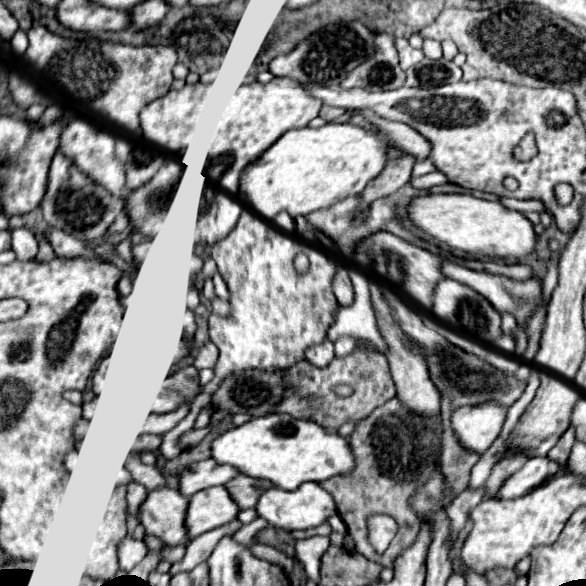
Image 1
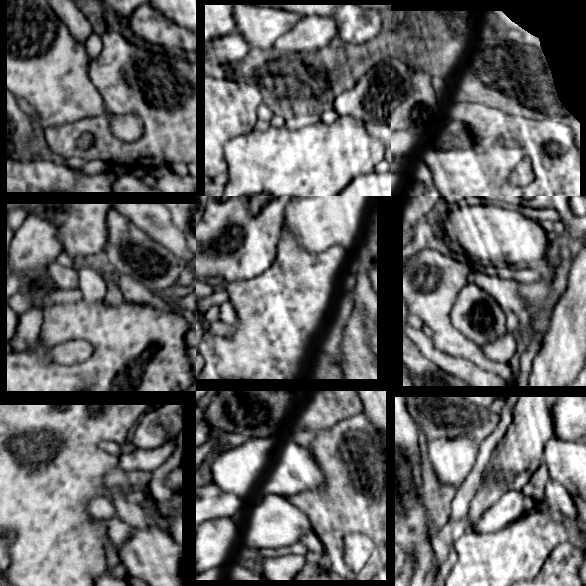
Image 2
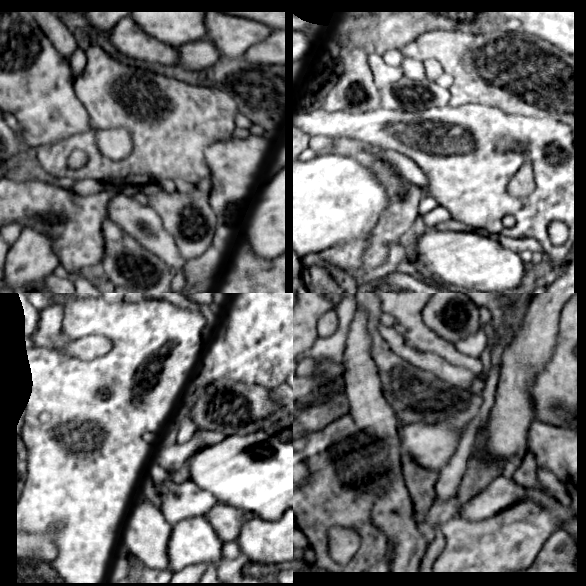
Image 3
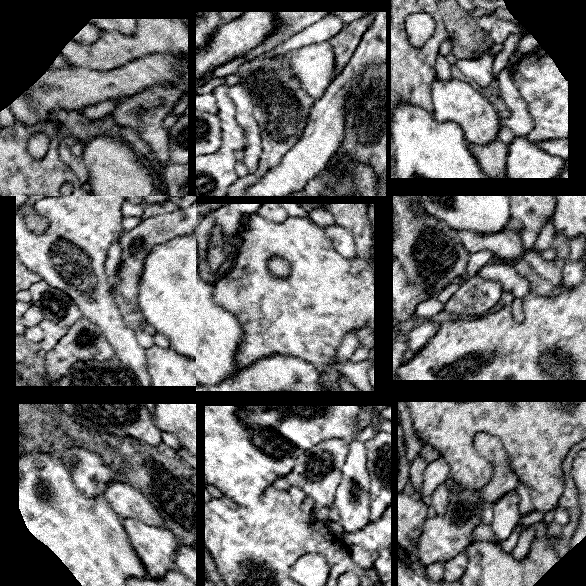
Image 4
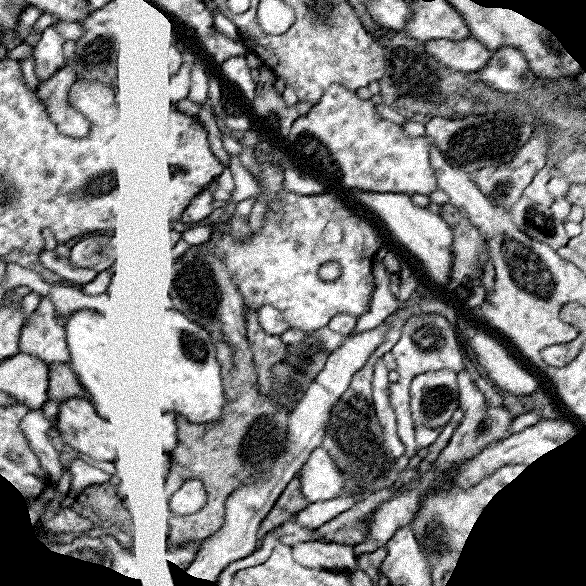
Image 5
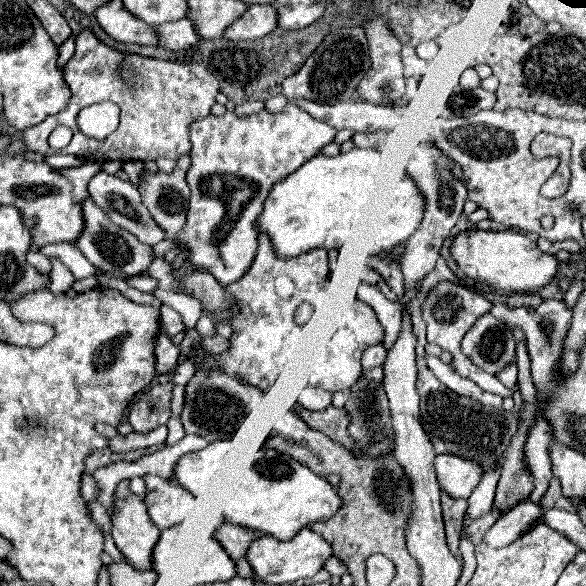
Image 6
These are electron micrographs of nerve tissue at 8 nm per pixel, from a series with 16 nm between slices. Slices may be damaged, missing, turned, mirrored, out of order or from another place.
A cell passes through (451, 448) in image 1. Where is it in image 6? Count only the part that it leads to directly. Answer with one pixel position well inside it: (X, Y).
(453, 510)

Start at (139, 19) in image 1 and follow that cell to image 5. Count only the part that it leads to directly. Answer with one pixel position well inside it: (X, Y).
(391, 14)

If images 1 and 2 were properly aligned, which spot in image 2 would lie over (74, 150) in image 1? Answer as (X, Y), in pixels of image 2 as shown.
(128, 210)

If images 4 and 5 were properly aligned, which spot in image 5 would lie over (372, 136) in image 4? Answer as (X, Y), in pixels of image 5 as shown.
(260, 421)

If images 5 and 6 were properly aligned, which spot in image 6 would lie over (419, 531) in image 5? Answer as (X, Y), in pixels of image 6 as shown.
(570, 440)

